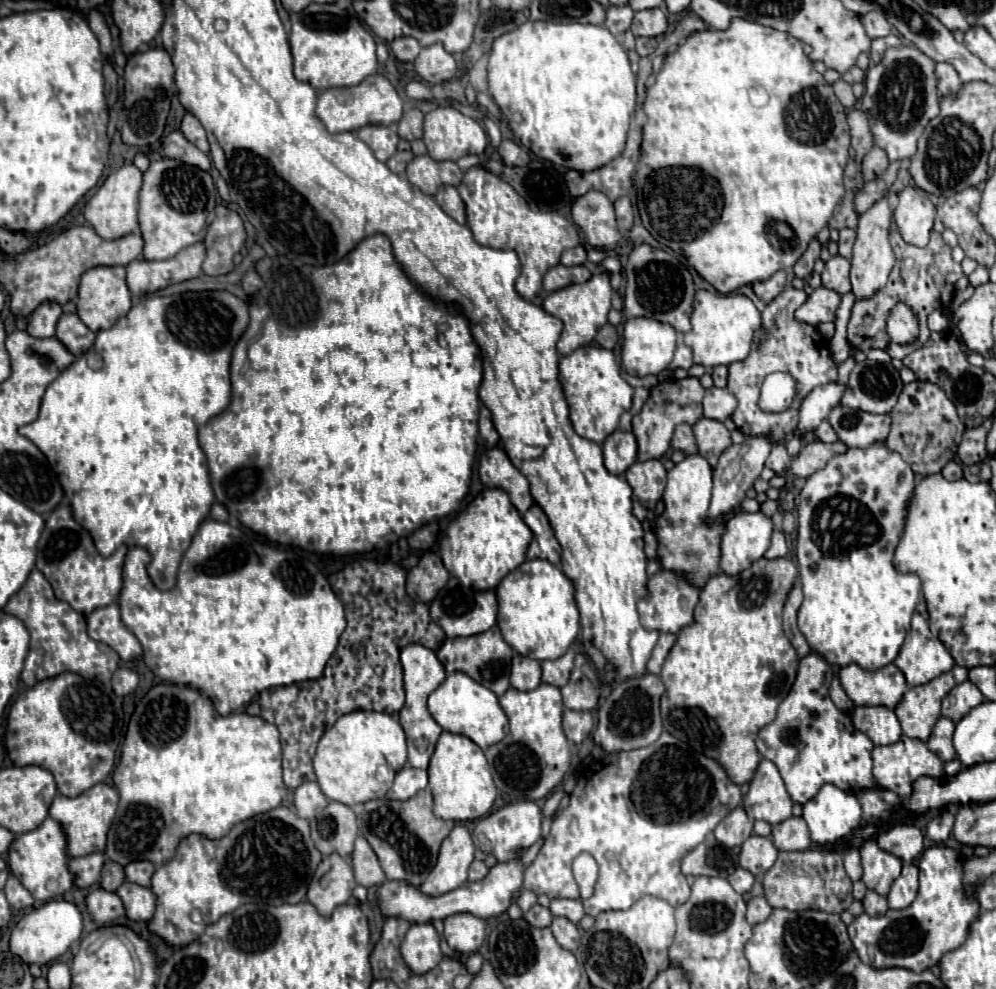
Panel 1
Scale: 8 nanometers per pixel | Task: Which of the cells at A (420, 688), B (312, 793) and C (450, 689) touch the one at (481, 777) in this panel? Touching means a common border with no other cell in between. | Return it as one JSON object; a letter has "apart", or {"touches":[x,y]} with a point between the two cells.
{"A":{"touches":[434,750]},"B":"apart","C":{"touches":[466,736]}}

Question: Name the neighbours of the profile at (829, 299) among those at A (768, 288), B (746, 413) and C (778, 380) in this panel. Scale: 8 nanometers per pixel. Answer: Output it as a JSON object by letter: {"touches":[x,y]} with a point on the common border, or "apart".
{"A":"apart","B":{"touches":[797,308]},"C":"apart"}

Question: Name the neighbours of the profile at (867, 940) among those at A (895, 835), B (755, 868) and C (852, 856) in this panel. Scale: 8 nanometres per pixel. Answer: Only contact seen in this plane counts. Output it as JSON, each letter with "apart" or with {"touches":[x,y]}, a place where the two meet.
{"A":{"touches":[921,853]},"B":"apart","C":"apart"}

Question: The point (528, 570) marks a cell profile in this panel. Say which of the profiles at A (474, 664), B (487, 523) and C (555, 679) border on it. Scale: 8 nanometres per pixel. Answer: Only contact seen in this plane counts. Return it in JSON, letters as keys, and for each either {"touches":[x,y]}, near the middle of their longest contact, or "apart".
{"A":{"touches":[503,638]},"B":{"touches":[509,572]},"C":{"touches":[559,657]}}

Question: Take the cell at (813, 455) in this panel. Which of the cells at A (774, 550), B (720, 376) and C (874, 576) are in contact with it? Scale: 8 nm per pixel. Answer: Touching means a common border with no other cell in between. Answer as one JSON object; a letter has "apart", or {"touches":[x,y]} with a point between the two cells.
{"A":"apart","B":"apart","C":{"touches":[824,465]}}

